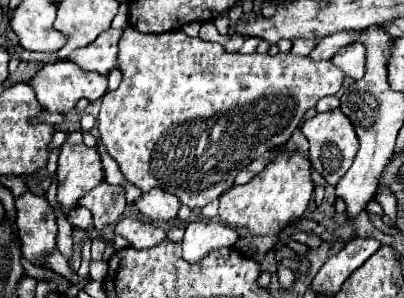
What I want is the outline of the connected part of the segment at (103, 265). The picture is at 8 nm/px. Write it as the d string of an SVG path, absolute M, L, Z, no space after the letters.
M90 260L89 276L96 281L104 281L108 271L108 264L105 261Z

